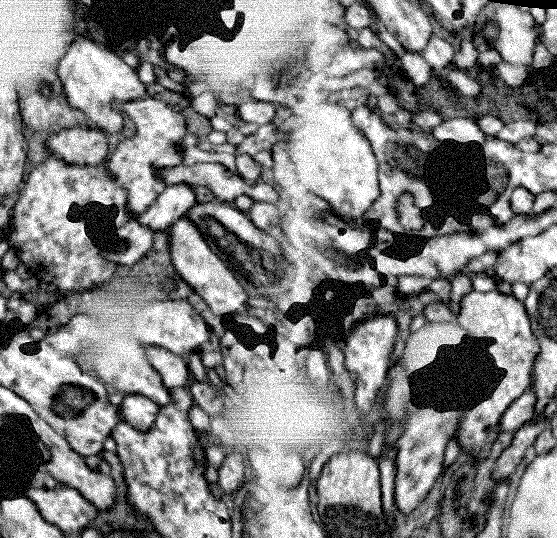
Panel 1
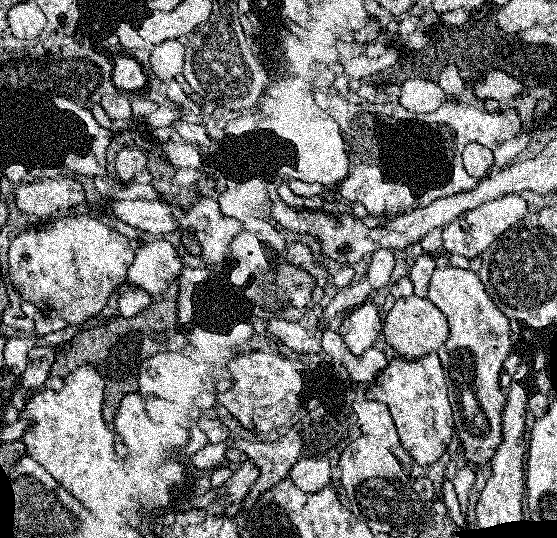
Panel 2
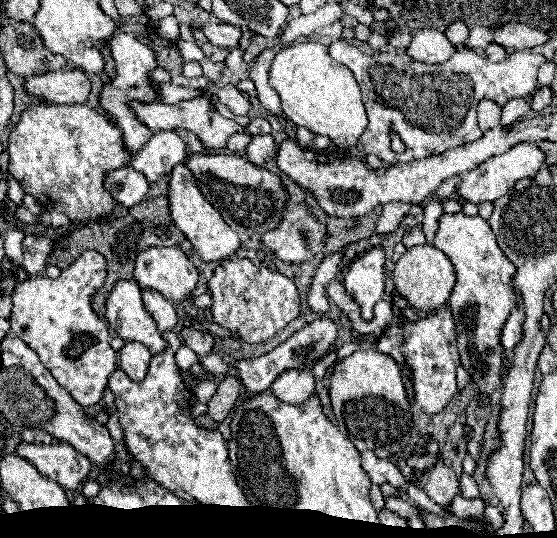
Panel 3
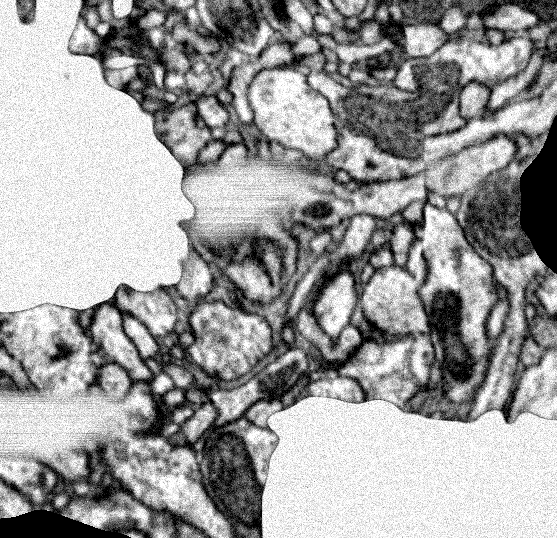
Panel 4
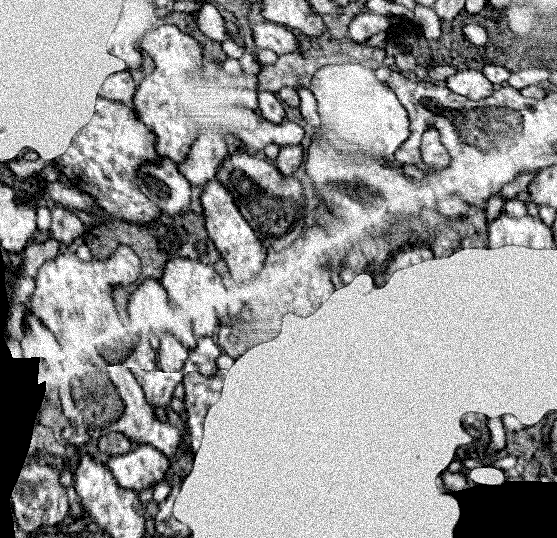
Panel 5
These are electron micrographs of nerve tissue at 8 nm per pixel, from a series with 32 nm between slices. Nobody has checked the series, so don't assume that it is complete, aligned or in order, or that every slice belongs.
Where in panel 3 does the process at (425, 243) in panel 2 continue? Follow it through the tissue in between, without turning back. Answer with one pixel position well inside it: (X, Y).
(446, 191)

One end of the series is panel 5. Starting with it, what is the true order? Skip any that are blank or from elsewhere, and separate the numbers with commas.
5, 1, 3, 4, 2

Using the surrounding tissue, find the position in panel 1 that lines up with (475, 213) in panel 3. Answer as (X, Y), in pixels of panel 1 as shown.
(508, 296)

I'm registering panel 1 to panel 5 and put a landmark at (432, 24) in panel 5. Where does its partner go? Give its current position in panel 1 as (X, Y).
(419, 68)

